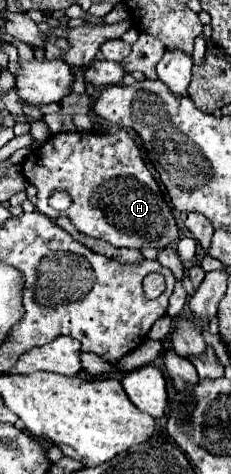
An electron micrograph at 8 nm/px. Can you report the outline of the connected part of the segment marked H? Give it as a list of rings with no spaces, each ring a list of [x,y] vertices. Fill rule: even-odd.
[[[118,130],[114,134],[54,134],[46,144],[28,154],[22,174],[38,190],[38,212],[52,220],[66,216],[86,236],[106,240],[116,248],[136,250],[146,246],[162,250],[178,240],[172,210],[166,204],[152,172],[146,168],[140,148],[128,130]],[[56,190],[66,190],[72,198],[72,206],[64,212],[58,212],[48,204],[48,198]]]

